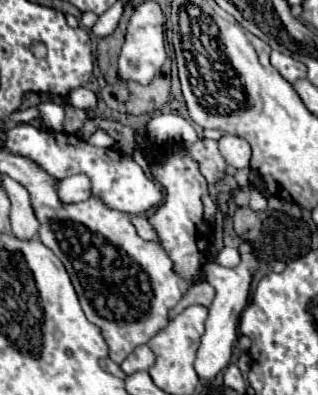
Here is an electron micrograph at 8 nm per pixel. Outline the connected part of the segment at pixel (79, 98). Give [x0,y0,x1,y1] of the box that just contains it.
[67,87,97,111]

